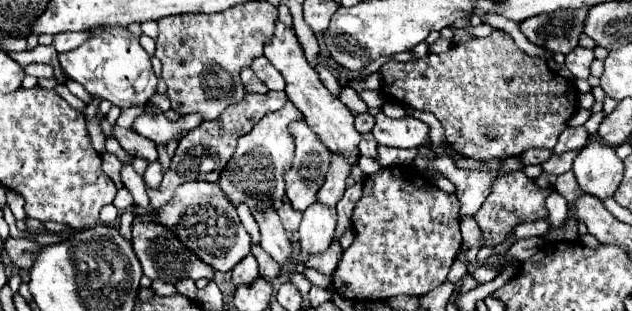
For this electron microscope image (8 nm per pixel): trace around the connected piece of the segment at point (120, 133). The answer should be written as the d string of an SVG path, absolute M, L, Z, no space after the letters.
M114 126L114 128L112 128L112 136L114 136L114 138L120 142L120 146L122 146L126 152L130 152L132 156L138 156L138 154L140 154L140 156L146 158L148 162L158 158L156 144L150 142L150 140L146 140L146 138L140 136L140 134L136 134L136 132L130 130L130 128Z

